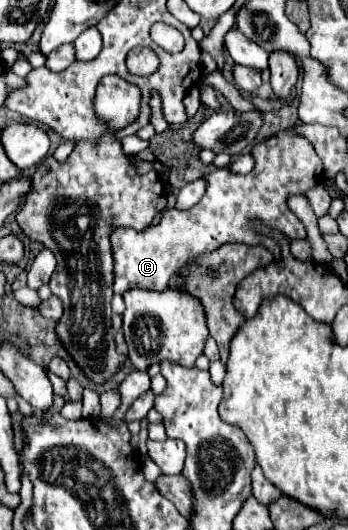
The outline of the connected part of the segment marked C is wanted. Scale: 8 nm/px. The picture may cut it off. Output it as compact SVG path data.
M282 130L276 136L270 136L266 142L254 144L250 152L256 160L252 174L234 174L234 172L230 172L230 168L212 170L210 174L204 176L204 180L206 180L204 198L196 206L192 206L188 212L176 212L174 208L166 210L162 214L160 222L156 226L150 226L144 232L136 232L132 228L116 228L112 232L110 240L112 240L112 252L114 252L114 274L116 274L114 292L116 294L124 294L126 290L132 290L132 288L148 288L148 290L182 288L184 286L182 270L190 262L194 262L200 254L214 252L228 242L242 242L248 246L264 246L274 254L276 260L280 260L280 250L270 238L258 236L252 230L248 230L248 222L252 218L260 218L264 224L284 232L290 240L304 240L306 238L304 224L288 208L288 198L292 194L302 194L302 192L310 190L312 186L316 186L318 182L322 182L322 162L314 152L312 142L300 134L292 134L292 130Z

